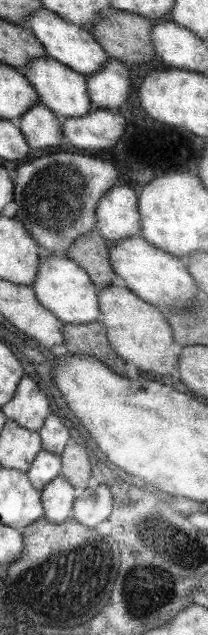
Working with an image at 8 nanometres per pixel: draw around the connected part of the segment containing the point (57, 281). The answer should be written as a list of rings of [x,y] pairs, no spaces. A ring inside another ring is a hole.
[[[61,253],[41,259],[30,288],[33,289],[37,301],[64,324],[86,324],[100,319],[97,289],[90,277],[84,269]]]

